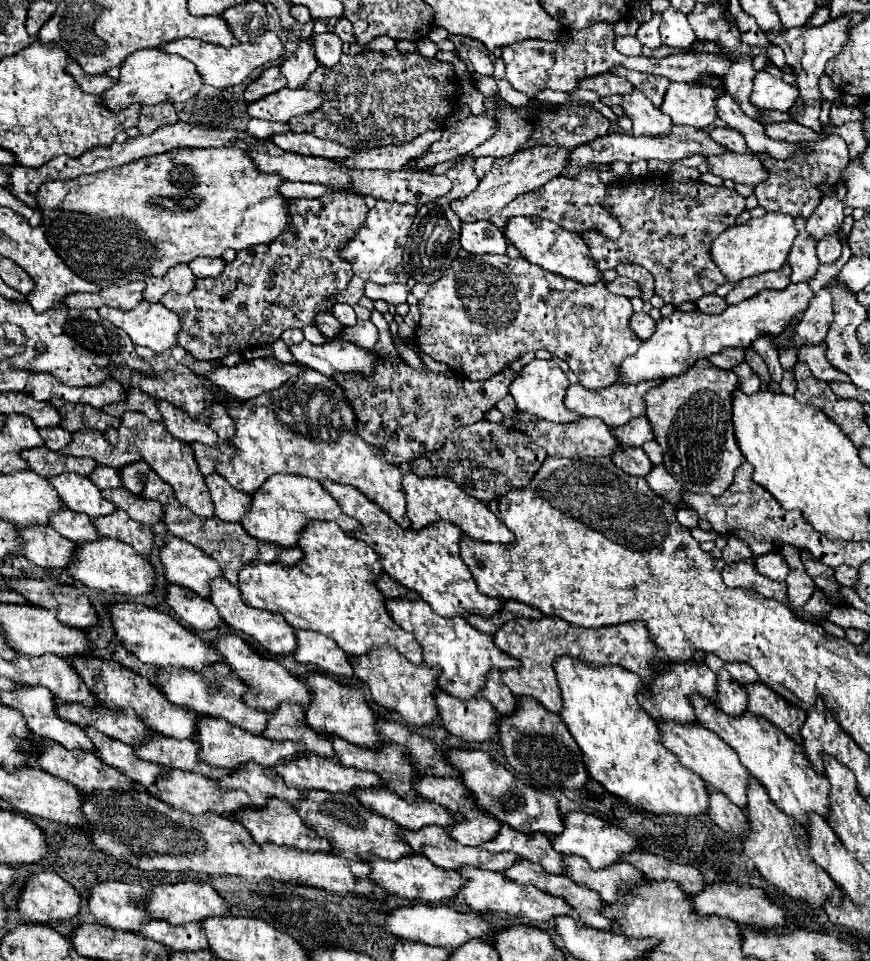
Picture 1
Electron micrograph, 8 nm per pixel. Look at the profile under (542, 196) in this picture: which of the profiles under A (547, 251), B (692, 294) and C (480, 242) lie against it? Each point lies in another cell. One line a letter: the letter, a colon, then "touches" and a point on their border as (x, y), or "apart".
A: touches (543, 219)
B: touches (613, 215)
C: touches (495, 226)

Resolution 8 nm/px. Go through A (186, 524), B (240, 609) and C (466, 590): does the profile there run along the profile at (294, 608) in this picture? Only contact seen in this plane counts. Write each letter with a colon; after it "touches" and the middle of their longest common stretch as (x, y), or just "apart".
A: touches (241, 568)
B: touches (265, 609)
C: touches (373, 549)

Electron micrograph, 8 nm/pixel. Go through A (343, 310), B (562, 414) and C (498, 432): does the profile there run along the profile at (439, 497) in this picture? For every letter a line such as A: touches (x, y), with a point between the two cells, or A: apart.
A: apart
B: apart
C: touches (451, 481)

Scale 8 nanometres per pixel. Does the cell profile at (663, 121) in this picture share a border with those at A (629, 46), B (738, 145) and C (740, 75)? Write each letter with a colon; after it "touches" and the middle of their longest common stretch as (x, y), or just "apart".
A: apart
B: apart
C: apart

